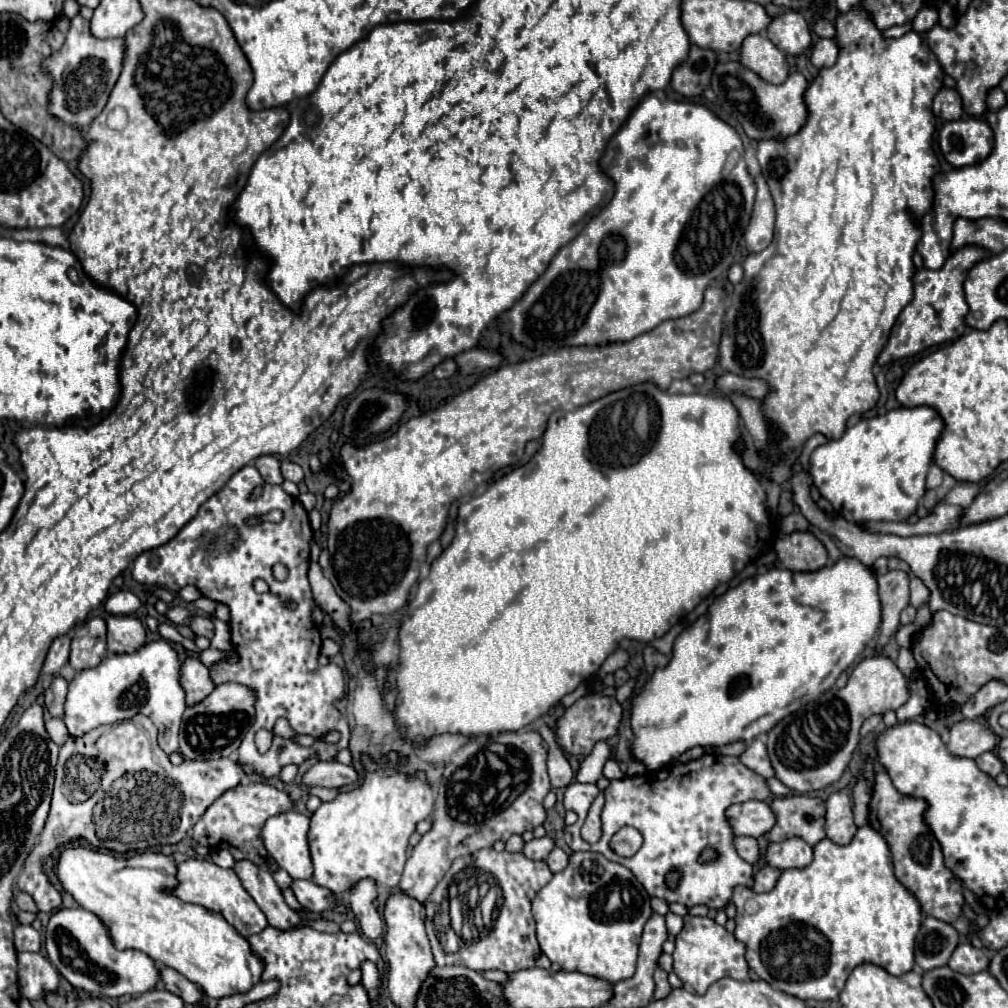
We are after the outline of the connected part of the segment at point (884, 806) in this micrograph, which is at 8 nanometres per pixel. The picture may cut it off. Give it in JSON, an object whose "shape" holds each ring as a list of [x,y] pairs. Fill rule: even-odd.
{"shape":[[[883,771],[875,775],[875,787],[873,787],[873,797],[869,803],[869,825],[883,835],[891,849],[893,857],[893,869],[897,881],[909,889],[915,899],[921,905],[921,911],[925,915],[931,915],[939,921],[945,923],[955,923],[955,919],[961,915],[963,907],[963,887],[961,883],[953,877],[953,873],[945,867],[943,863],[943,853],[929,831],[929,827],[923,823],[923,811],[925,811],[925,801],[923,799],[913,799],[901,795],[893,783],[891,777]]]}

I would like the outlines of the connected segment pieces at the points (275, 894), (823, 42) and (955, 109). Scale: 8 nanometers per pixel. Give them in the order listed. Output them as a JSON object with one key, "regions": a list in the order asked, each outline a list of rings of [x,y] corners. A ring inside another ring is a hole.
{"regions":[[[[237,861],[235,873],[241,879],[245,891],[255,899],[265,913],[267,923],[279,931],[297,929],[297,913],[287,907],[281,889],[267,869],[259,869],[251,861]]],[[[819,39],[811,49],[811,63],[815,67],[831,67],[837,61],[837,45],[833,39]]],[[[943,87],[935,99],[933,99],[933,113],[935,117],[943,119],[943,121],[955,121],[961,119],[963,115],[963,107],[961,107],[961,97],[955,89],[947,89]]]]}

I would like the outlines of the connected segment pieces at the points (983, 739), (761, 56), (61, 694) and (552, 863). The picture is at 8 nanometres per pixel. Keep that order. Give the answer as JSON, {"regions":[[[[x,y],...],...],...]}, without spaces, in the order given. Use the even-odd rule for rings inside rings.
{"regions":[[[[963,719],[951,727],[951,739],[947,747],[957,757],[975,759],[985,751],[993,751],[997,747],[997,737],[987,725]]],[[[749,35],[743,41],[741,63],[773,85],[779,85],[789,77],[785,55],[763,35]]],[[[55,677],[51,687],[45,691],[45,709],[53,717],[63,717],[65,695],[67,695],[67,681],[63,677]]],[[[555,847],[555,849],[549,853],[549,857],[547,857],[547,865],[549,865],[549,869],[551,869],[553,873],[563,871],[563,869],[567,867],[567,861],[569,861],[567,853],[561,851],[559,847]]]]}

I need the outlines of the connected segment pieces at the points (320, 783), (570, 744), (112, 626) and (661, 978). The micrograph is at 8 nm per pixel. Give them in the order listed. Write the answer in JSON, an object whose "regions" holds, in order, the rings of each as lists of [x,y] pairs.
{"regions":[[[[329,761],[329,763],[315,763],[305,775],[303,781],[307,785],[317,785],[317,787],[345,787],[353,785],[359,781],[359,773],[351,765],[343,765],[339,761]]],[[[585,695],[581,697],[573,707],[565,709],[563,717],[557,721],[557,743],[567,753],[575,753],[579,757],[587,757],[593,751],[593,745],[597,741],[611,739],[617,733],[621,721],[621,705],[613,697],[601,697],[601,695]]],[[[109,615],[107,617],[107,651],[109,653],[133,653],[145,643],[145,627],[133,615]]],[[[655,967],[653,979],[655,979],[655,995],[653,995],[653,999],[665,999],[673,989],[669,985],[669,981],[667,981],[667,973],[661,967]]]]}

